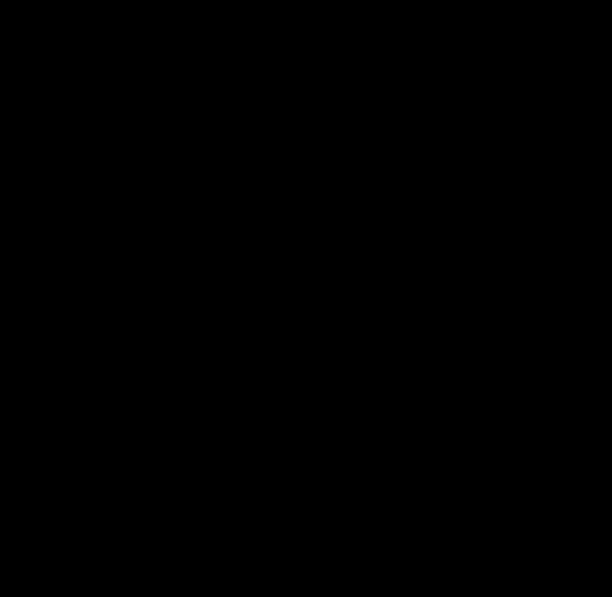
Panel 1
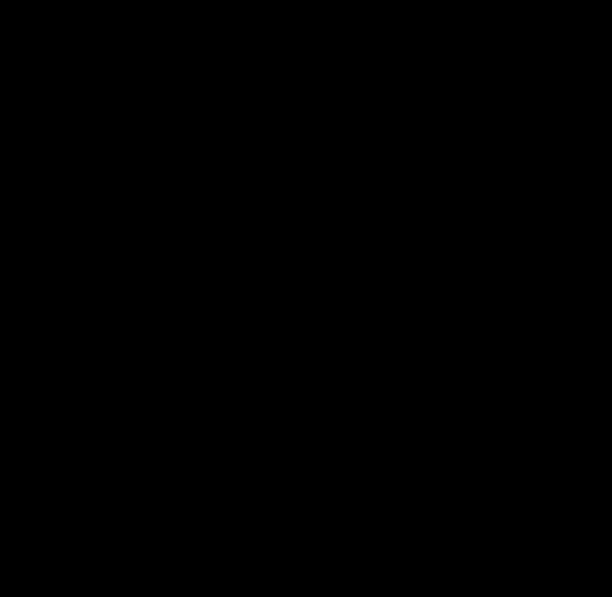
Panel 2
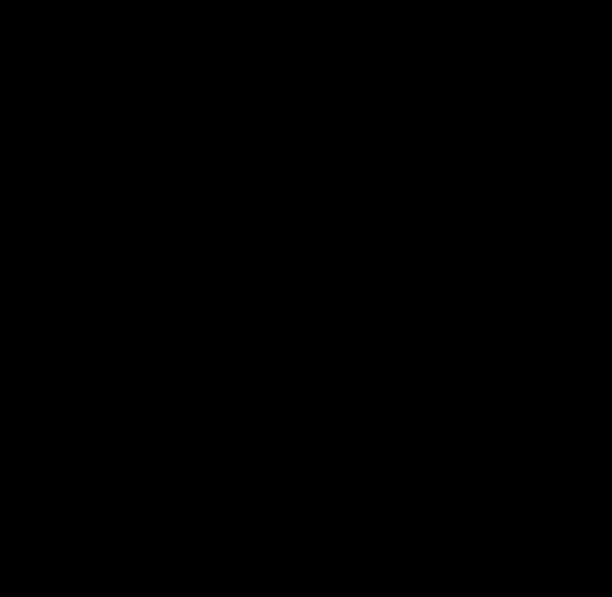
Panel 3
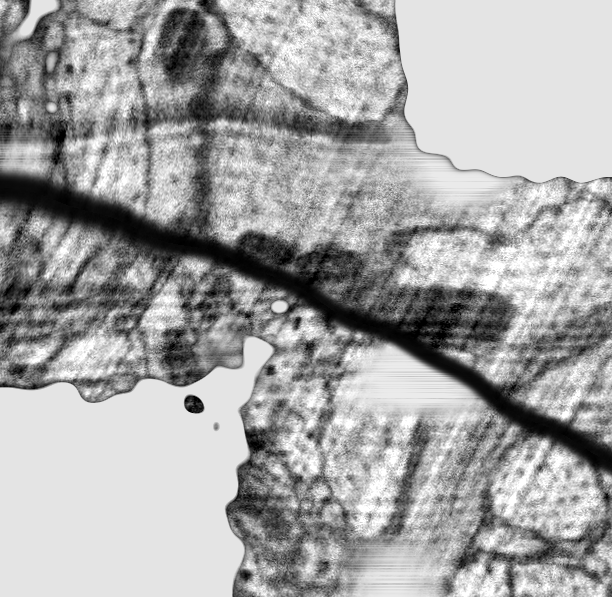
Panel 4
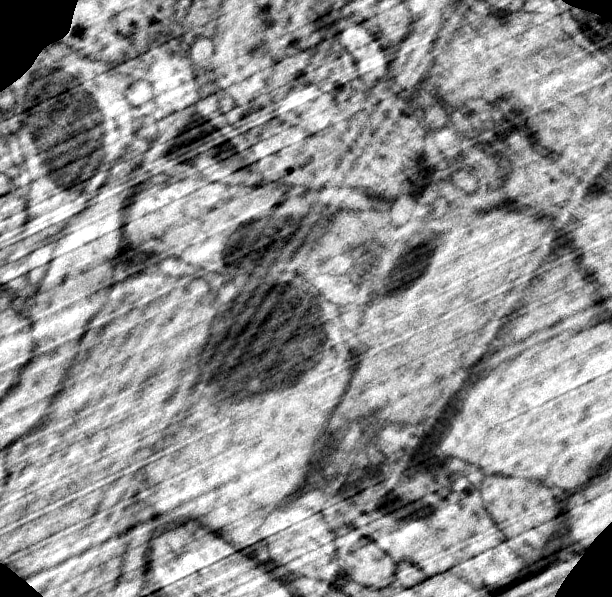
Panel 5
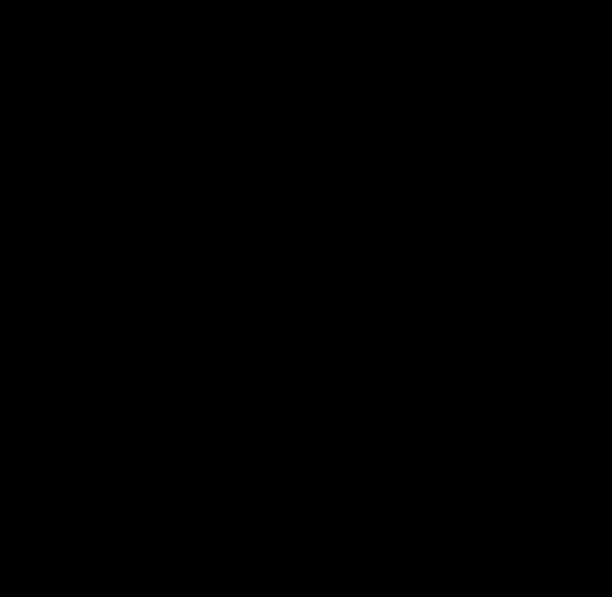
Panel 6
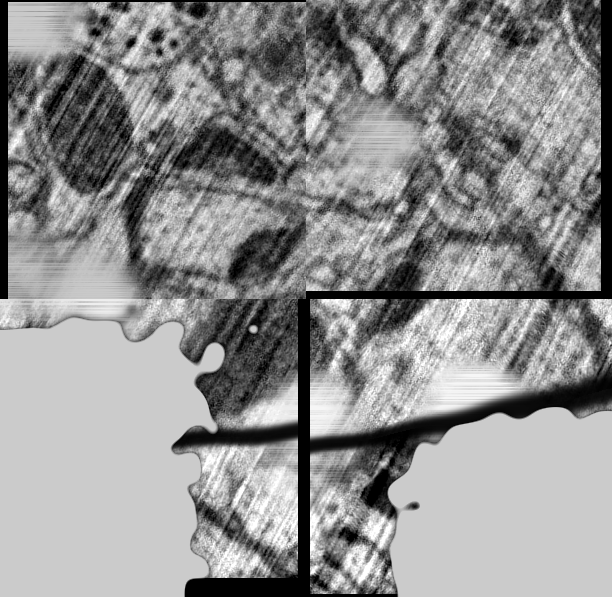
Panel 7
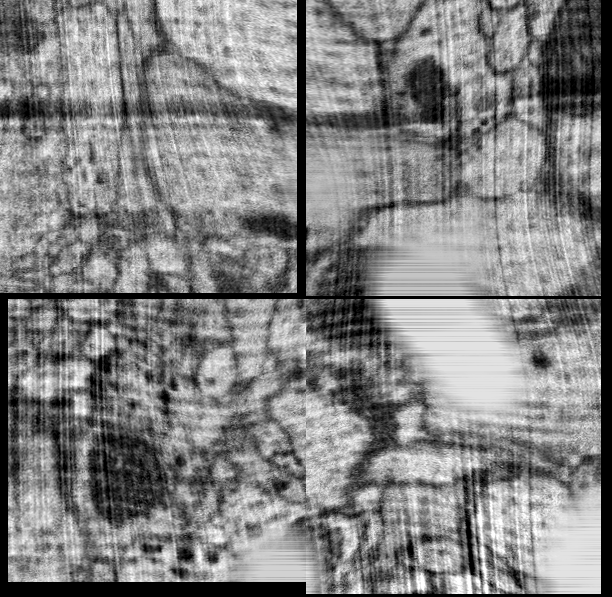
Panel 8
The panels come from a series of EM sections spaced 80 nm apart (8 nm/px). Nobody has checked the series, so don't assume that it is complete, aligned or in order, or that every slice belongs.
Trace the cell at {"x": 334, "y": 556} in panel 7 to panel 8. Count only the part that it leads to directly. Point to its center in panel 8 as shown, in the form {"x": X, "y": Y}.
{"x": 509, "y": 42}

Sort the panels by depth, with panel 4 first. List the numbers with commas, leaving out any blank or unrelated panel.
4, 8, 7, 5

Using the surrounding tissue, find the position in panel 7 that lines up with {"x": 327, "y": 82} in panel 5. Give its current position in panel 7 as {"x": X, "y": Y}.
{"x": 329, "y": 85}

